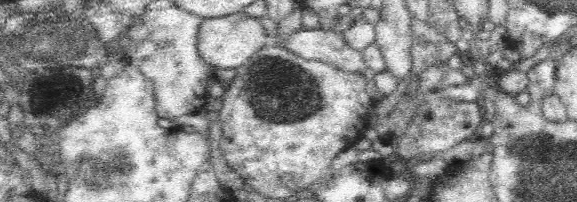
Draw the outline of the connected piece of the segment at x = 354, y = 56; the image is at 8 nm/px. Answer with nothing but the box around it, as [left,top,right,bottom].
[270,29,367,73]

